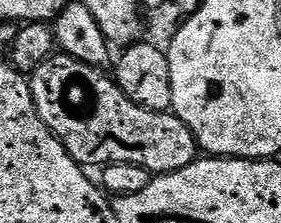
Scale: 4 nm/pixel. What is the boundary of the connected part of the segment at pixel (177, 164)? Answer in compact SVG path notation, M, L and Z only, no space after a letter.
M57 52L30 76L38 116L42 116L44 123L51 128L52 133L70 152L75 162L79 162L85 168L91 166L103 168L111 166L113 162L134 164L146 168L149 175L155 176L181 170L196 161L198 157L196 137L192 135L190 128L186 128L181 118L177 118L172 112L147 110L134 104L134 100L124 95L115 77L108 75L107 78L104 73L103 69L82 64L68 54Z

